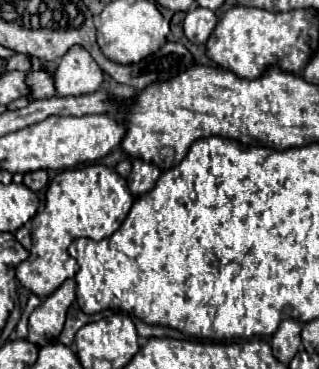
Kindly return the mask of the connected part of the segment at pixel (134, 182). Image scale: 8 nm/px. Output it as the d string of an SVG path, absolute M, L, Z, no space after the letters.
M134 159L132 161L132 173L128 177L130 191L138 197L138 195L150 191L156 185L158 177L160 177L160 169L154 163L146 163L142 159Z

